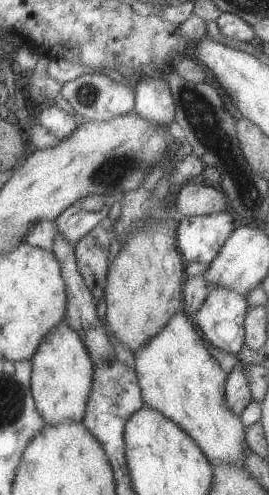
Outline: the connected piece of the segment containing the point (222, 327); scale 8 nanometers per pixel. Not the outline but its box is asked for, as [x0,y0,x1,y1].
[193,288,249,354]

